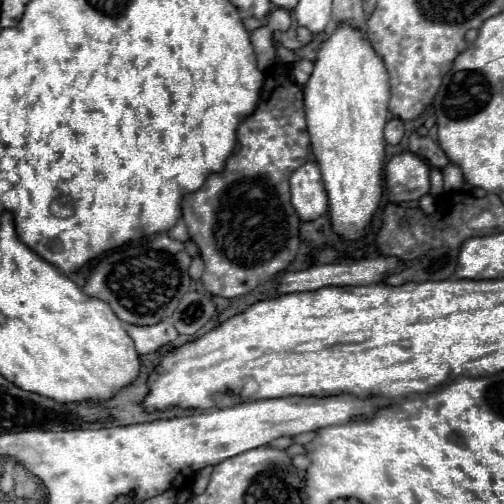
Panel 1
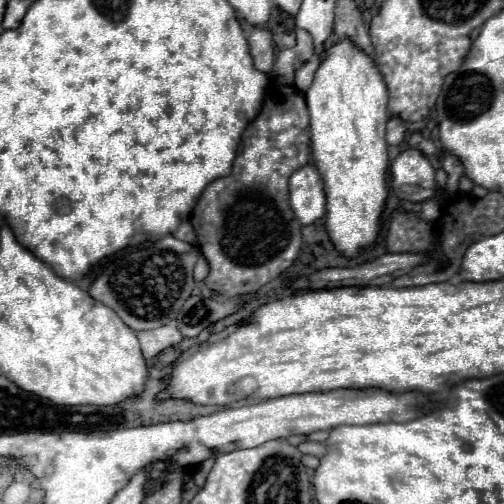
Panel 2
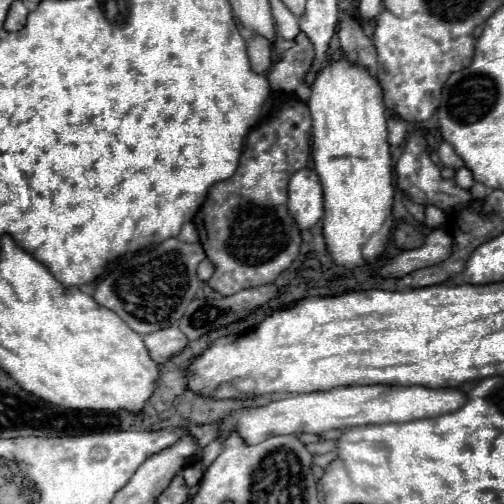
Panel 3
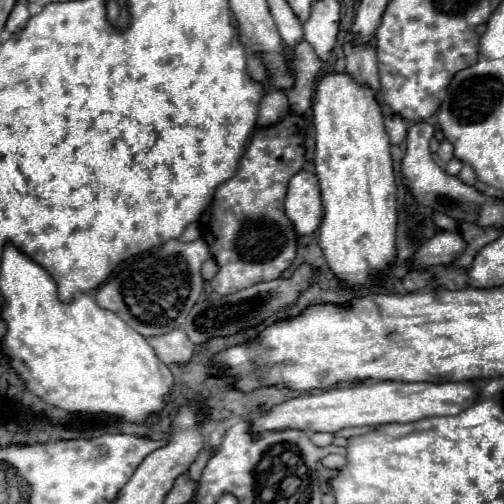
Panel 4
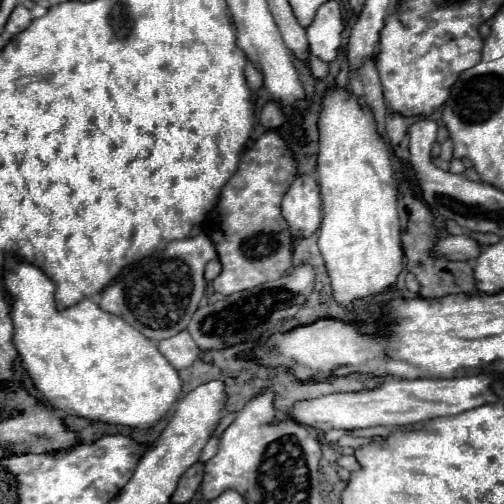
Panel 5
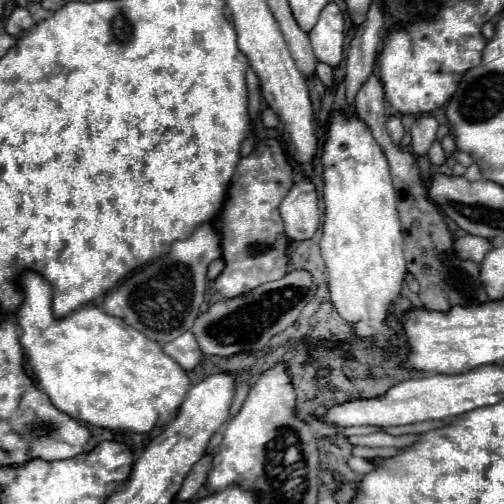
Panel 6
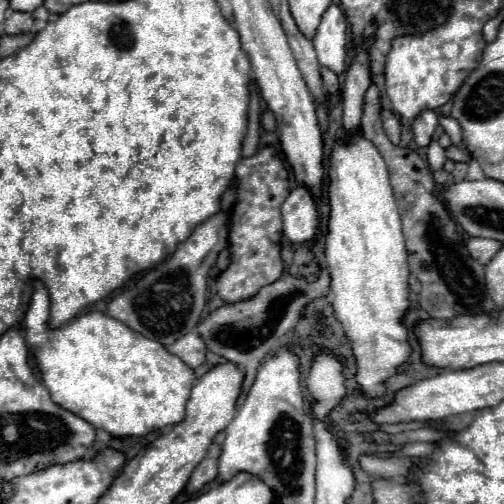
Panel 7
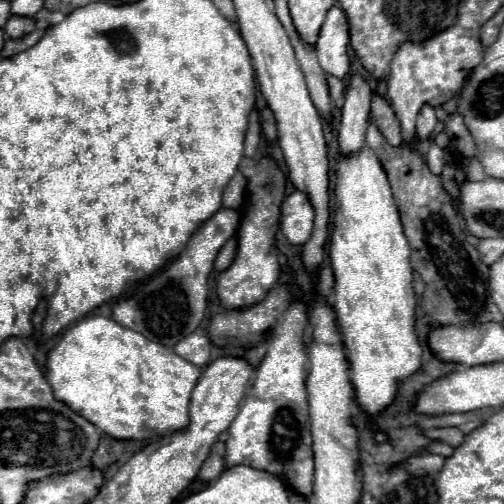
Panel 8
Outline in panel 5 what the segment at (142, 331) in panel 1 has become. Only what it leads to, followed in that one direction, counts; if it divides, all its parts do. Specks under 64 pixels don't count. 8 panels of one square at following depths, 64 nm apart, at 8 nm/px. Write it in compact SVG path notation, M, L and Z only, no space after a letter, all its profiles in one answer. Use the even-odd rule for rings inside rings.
M188 330L178 332L168 340L160 340L158 350L174 368L188 368L200 354L200 348L196 348L196 342Z

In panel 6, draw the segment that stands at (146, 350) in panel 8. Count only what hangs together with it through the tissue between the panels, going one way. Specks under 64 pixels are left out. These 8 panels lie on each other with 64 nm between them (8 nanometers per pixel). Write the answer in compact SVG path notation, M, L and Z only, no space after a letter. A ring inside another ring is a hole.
M24 270L16 284L24 294L24 300L14 314L18 326L22 328L20 346L36 374L38 386L48 394L56 408L92 426L130 430L140 434L166 424L170 416L180 408L186 392L190 390L190 380L186 372L162 352L158 342L146 338L142 332L136 332L132 326L124 324L124 320L106 314L95 304L84 304L68 316L56 318L52 314L52 286L38 272Z

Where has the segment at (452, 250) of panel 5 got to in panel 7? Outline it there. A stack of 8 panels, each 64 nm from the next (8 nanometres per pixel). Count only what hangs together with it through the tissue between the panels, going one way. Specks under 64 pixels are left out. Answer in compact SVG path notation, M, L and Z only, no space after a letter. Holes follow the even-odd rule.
M468 238L466 240L466 248L468 254L480 262L480 264L488 264L488 260L502 248L502 244L498 240L484 240L484 238Z

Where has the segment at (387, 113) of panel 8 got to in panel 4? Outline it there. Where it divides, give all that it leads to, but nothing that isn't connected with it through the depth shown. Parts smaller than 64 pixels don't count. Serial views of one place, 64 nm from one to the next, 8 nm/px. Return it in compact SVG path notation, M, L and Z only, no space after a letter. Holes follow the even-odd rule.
M392 114L392 116L386 116L386 132L390 136L390 144L400 144L404 138L406 138L406 130L408 130L408 124Z

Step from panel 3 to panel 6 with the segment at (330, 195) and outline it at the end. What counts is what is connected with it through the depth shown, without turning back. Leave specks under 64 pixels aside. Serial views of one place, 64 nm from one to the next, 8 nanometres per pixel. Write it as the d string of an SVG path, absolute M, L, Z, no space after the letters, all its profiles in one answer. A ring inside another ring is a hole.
M334 110L330 114L328 136L322 150L322 180L324 180L324 204L326 218L322 224L320 250L326 262L330 300L338 314L348 320L356 336L372 336L376 344L388 342L392 330L384 324L392 300L400 296L400 288L406 274L406 260L402 250L402 230L396 210L396 192L392 186L390 170L382 148L376 144L370 128L358 118L356 112Z

